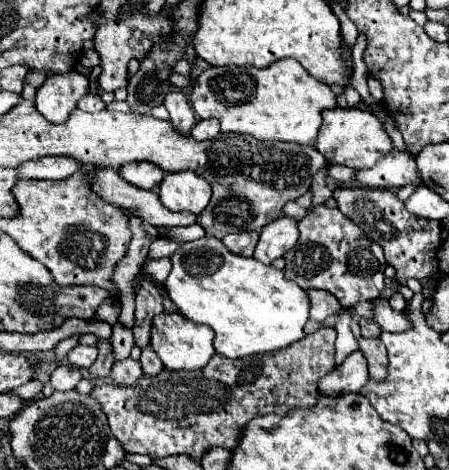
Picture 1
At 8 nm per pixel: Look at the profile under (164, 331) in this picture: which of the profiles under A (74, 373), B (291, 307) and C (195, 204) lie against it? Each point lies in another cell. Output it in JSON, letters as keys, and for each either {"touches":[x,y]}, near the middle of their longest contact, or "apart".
{"A":"apart","B":{"touches":[203,324]},"C":"apart"}

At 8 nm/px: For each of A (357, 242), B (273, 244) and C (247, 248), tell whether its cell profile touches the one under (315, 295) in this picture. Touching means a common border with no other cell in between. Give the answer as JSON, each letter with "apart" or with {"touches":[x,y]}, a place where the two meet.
{"A":{"touches":[329,292]},"B":"apart","C":"apart"}

